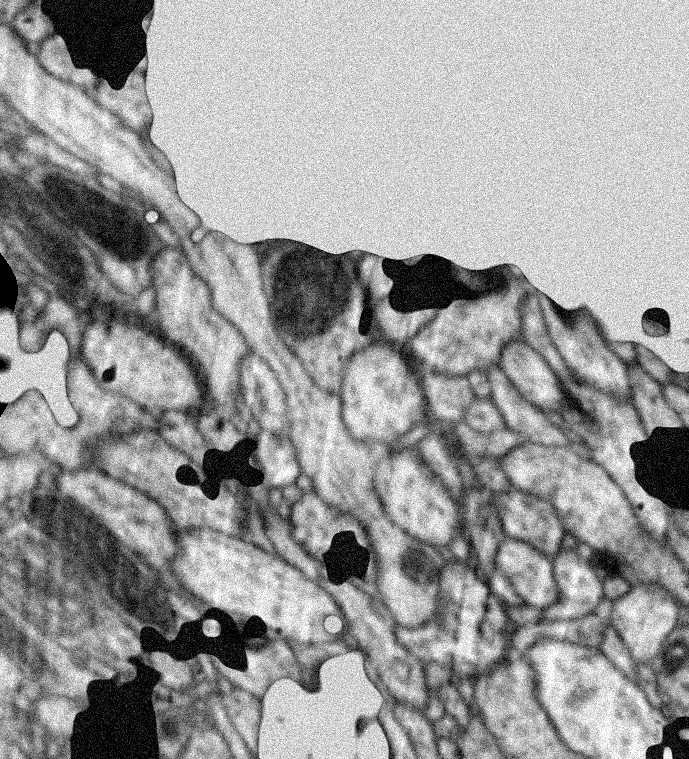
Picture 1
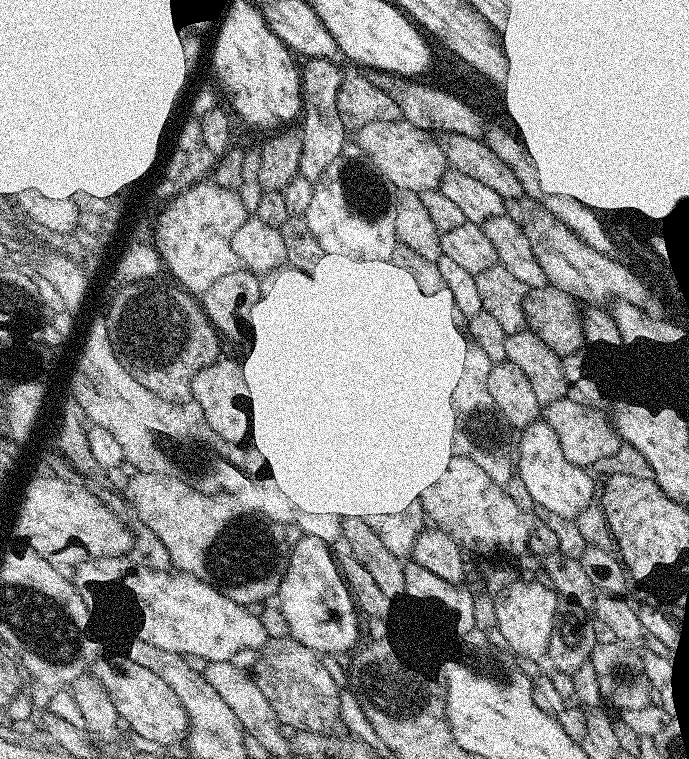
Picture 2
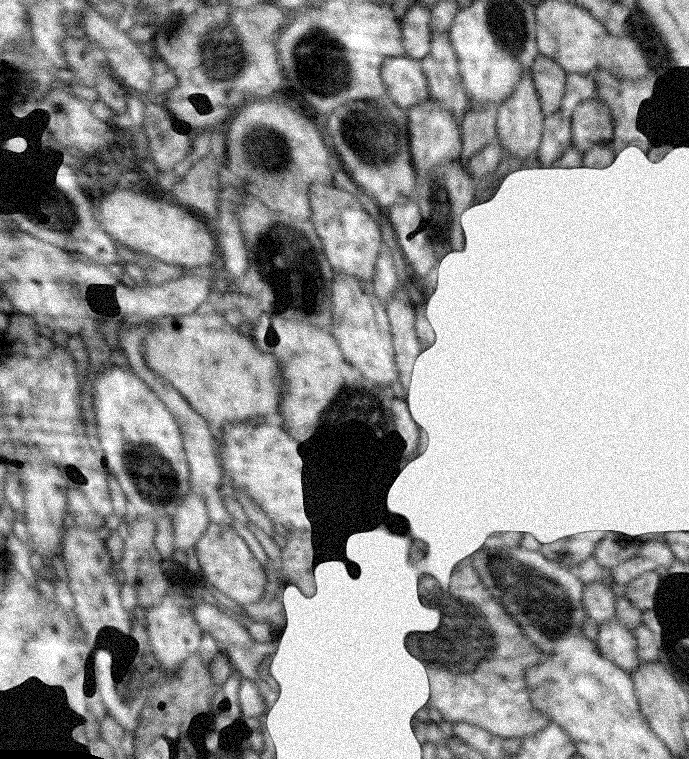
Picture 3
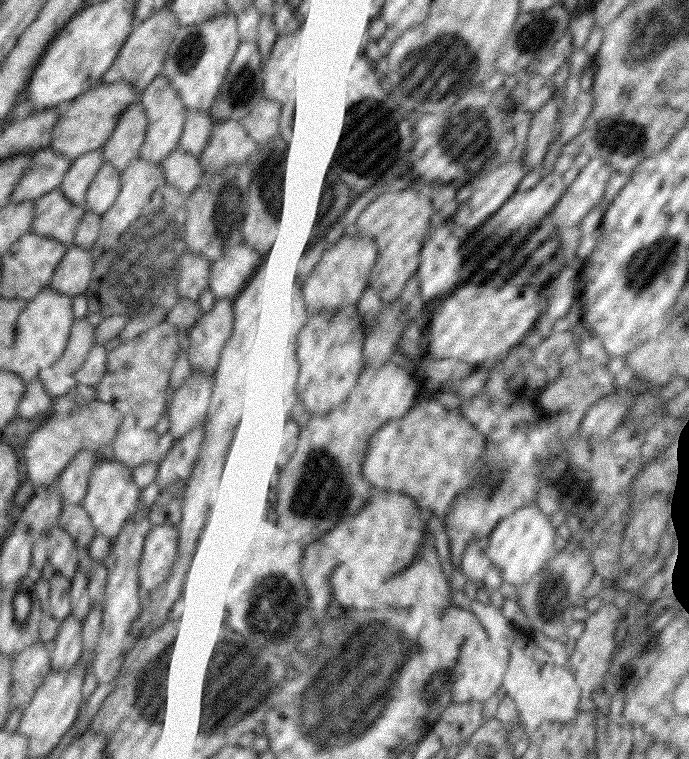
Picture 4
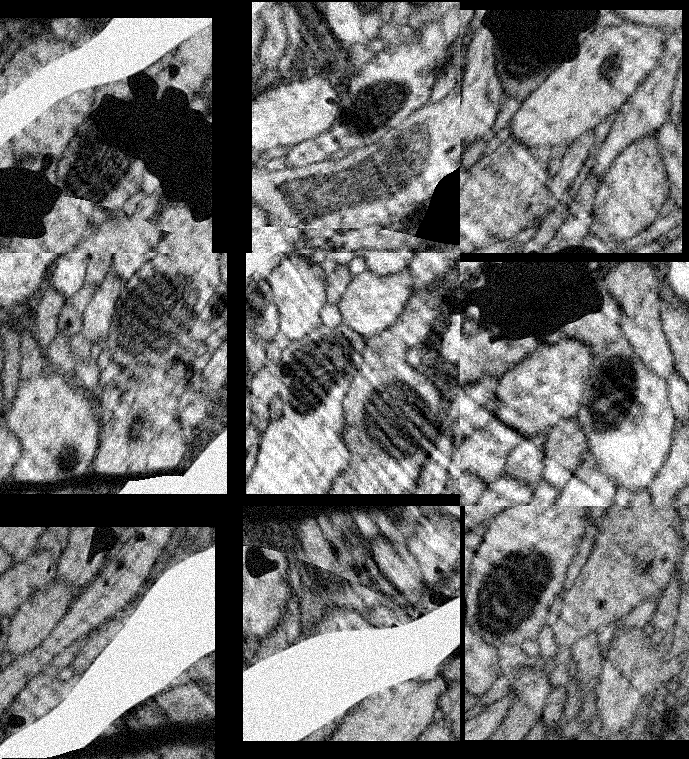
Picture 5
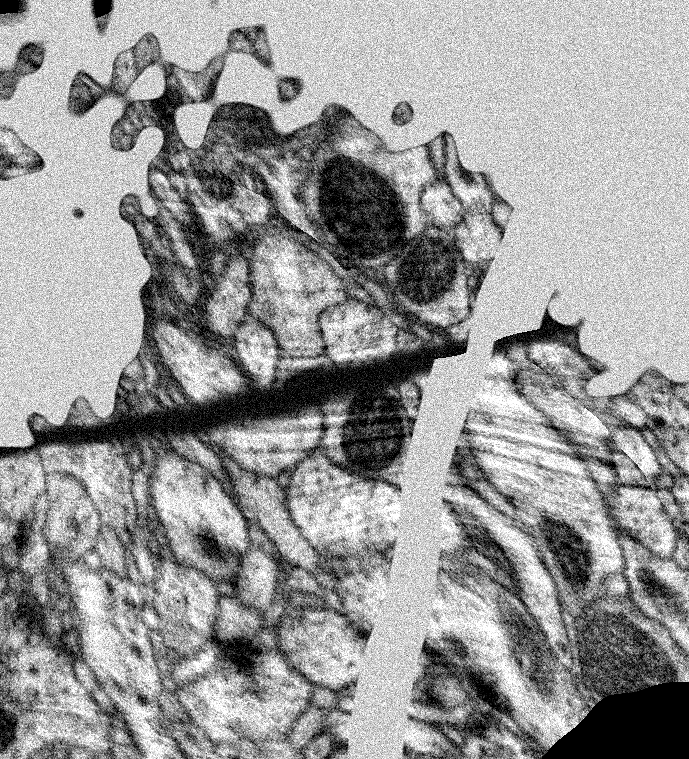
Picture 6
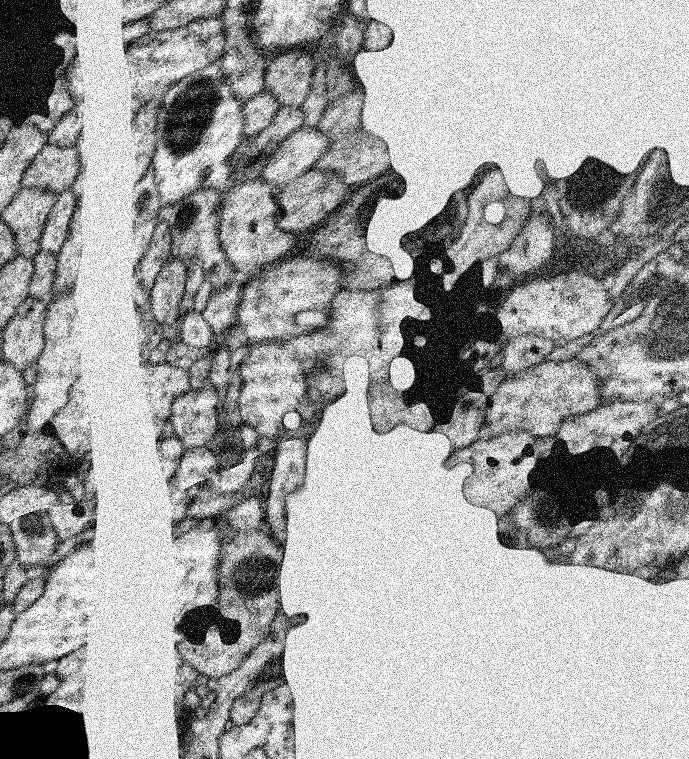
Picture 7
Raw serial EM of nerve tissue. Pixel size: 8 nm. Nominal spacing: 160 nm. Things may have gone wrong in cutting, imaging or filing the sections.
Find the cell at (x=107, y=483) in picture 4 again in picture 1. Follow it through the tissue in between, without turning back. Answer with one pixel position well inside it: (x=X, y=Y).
(x=646, y=616)

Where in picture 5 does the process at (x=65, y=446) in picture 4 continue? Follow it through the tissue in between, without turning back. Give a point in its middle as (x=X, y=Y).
(x=382, y=729)

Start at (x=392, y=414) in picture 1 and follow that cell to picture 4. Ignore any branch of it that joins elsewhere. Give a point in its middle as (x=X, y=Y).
(x=342, y=275)

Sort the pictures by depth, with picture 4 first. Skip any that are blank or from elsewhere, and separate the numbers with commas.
4, 6, 3, 5, 2, 7, 1

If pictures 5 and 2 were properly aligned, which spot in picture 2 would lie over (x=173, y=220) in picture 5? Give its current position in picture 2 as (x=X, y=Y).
(x=81, y=489)

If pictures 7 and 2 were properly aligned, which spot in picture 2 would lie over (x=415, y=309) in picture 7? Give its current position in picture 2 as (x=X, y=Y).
(x=118, y=416)

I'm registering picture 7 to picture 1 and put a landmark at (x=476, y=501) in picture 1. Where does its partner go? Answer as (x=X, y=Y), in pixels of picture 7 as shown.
(x=226, y=408)

